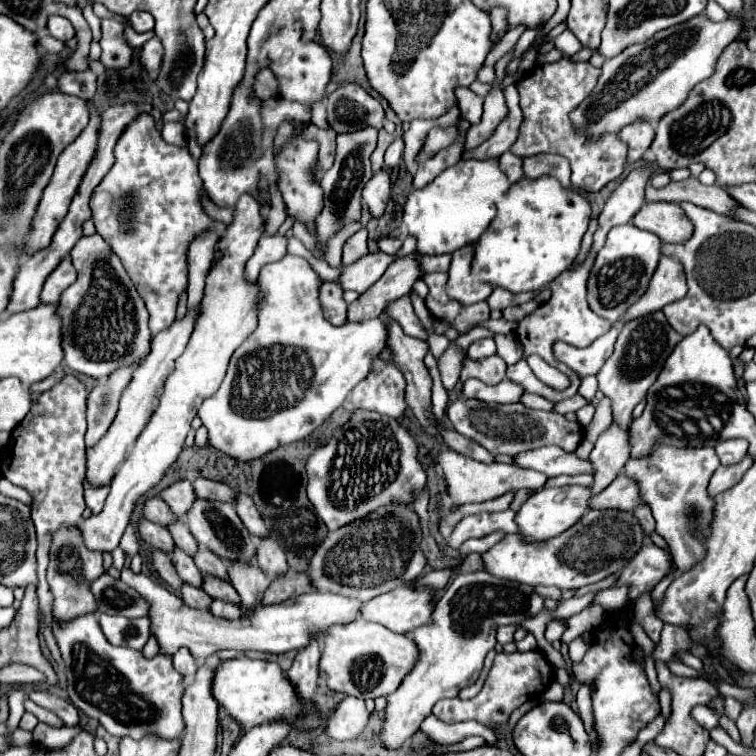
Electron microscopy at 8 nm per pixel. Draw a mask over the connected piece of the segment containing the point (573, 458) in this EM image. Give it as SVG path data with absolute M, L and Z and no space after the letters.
M549 445L539 449L529 449L523 453L517 453L513 457L513 465L521 469L533 469L541 471L547 477L557 475L579 475L579 473L593 473L591 463L579 459L575 453L565 453L563 449Z

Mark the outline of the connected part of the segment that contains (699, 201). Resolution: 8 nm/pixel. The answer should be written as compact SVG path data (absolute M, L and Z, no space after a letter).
M697 177L669 183L663 189L655 189L649 185L645 191L645 199L647 201L669 201L669 203L689 201L689 203L695 203L705 209L713 209L729 217L733 217L733 207L739 205L719 185L703 185L699 183Z

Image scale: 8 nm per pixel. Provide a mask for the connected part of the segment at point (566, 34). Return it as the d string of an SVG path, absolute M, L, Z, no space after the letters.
M569 29L563 31L559 37L555 37L553 43L555 43L555 47L557 47L563 55L575 55L575 53L579 53L579 51L583 49L583 45L575 39L575 35L573 35Z

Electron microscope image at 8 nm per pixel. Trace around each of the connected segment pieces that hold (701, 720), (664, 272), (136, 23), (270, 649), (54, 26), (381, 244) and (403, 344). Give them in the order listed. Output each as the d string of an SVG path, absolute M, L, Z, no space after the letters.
M699 705L699 707L695 707L691 715L693 715L695 721L697 721L703 729L707 729L707 731L711 731L713 727L719 725L719 715L717 715L713 709L709 709L707 705Z
M661 257L661 263L657 265L649 289L643 293L643 297L637 303L633 303L625 311L625 315L621 315L617 327L621 327L631 319L655 313L665 305L683 299L685 295L687 295L687 281L681 263L677 263L677 259L673 257Z
M135 11L135 13L129 17L129 21L131 21L131 25L133 25L133 29L135 29L137 33L151 31L151 29L153 29L153 25L155 25L153 15L151 15L151 13L147 13L147 11Z
M129 567L121 569L121 579L133 587L147 603L149 603L149 621L153 627L153 635L159 643L161 655L175 655L181 647L189 647L193 657L209 657L221 649L235 651L265 651L265 653L285 653L293 649L305 649L313 639L323 635L331 625L351 623L361 615L363 601L343 597L329 591L313 591L299 595L297 599L287 599L277 605L257 605L255 613L237 621L217 619L209 611L191 609L183 603L181 597L161 587L161 585L143 575L133 573Z
M59 15L49 17L47 29L49 29L49 33L51 33L55 39L61 39L61 41L69 41L69 39L75 37L73 25L71 25L65 17L59 17Z
M383 237L383 239L377 241L377 247L379 247L379 251L393 255L393 253L399 251L399 247L401 247L401 239L389 239L389 237Z
M383 315L383 319L389 325L387 349L391 351L391 359L393 363L397 363L397 367L407 379L407 405L413 409L415 417L425 427L425 431L435 435L435 429L431 427L431 421L429 421L431 375L423 363L423 357L429 351L429 345L421 339L413 339L405 335L401 325L397 325L397 321L393 321L389 315Z

